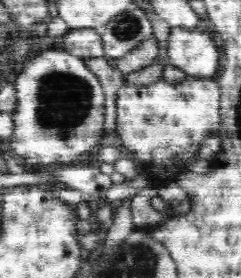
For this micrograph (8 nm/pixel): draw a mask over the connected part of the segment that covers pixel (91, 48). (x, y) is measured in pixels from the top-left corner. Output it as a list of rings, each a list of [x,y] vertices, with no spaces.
[[[93,28],[70,29],[63,36],[63,49],[84,59],[104,57],[101,30]]]

